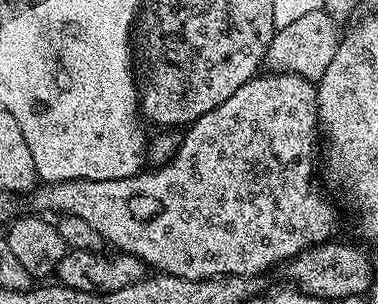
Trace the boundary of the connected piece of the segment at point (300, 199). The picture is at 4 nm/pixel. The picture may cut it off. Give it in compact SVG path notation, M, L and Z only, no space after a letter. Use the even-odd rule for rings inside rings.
M263 72L251 78L225 104L213 108L211 112L205 112L197 121L186 127L187 135L181 138L172 158L158 168L148 169L122 178L121 180L107 180L106 178L93 178L91 180L51 180L46 184L34 187L30 195L31 202L36 206L36 211L56 210L56 215L77 216L77 220L85 220L93 232L103 237L108 247L114 248L121 254L132 254L142 260L144 266L152 271L177 276L181 280L209 280L210 278L253 278L263 276L266 270L274 266L282 267L290 258L295 258L301 252L305 252L310 246L319 246L322 242L332 241L336 237L335 229L339 226L339 214L329 199L323 198L319 186L315 183L315 153L320 153L321 138L319 128L319 101L315 95L316 83L310 78L303 78L299 74L280 74L278 72Z

